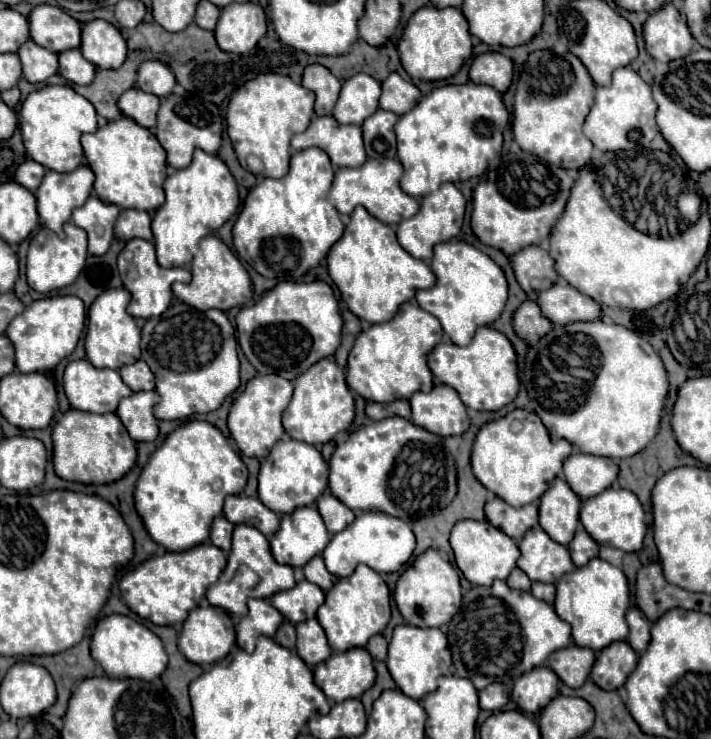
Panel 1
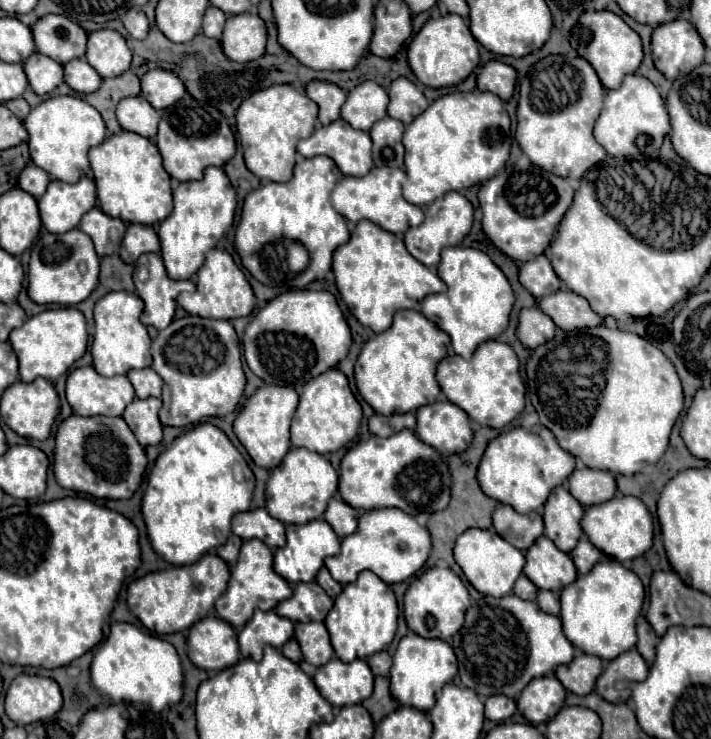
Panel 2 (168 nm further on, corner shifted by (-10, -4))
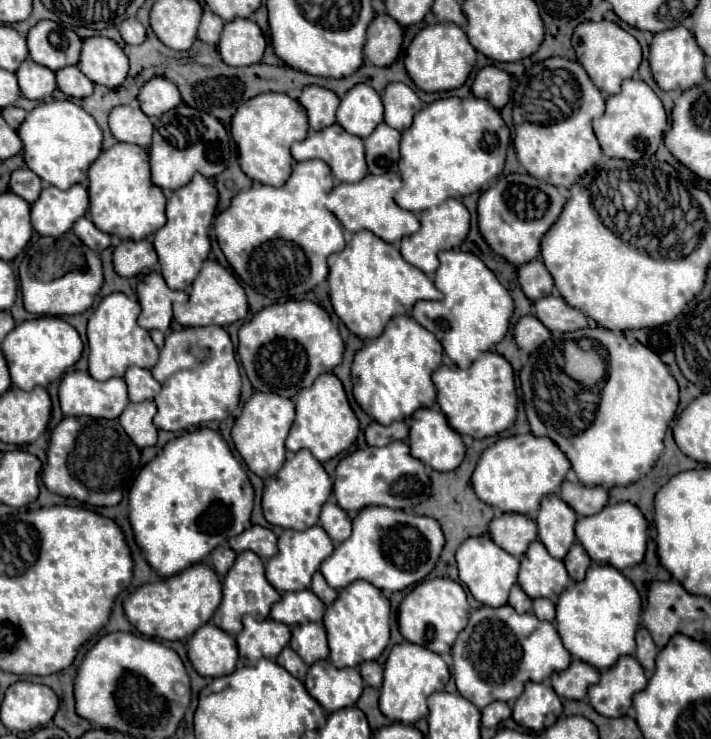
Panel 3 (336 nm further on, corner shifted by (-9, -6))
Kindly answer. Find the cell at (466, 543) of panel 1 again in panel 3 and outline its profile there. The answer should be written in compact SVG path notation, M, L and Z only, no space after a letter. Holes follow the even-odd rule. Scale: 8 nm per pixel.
M488 533L480 537L468 537L456 551L456 563L458 577L470 589L474 599L488 607L500 607L502 603L508 603L508 591L518 579L520 561L514 555L502 551Z

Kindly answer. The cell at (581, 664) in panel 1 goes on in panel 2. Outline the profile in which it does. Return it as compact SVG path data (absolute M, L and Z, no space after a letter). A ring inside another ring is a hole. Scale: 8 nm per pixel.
M579 653L571 663L559 665L555 669L555 675L567 691L575 695L587 695L593 691L593 685L601 671L603 671L603 663L599 657Z

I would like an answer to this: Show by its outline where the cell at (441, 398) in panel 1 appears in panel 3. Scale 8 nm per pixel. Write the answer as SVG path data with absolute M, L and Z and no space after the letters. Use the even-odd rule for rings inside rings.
M418 409L410 417L408 423L410 423L408 445L410 445L410 451L416 459L422 459L422 463L426 463L428 467L432 467L436 471L452 471L464 461L466 447L462 443L462 435L450 427L450 423L448 423L446 415L442 415L442 411Z

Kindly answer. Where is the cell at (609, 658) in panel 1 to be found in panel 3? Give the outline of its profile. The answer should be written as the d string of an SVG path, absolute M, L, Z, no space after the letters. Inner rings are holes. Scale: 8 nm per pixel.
M624 655L600 675L600 681L590 687L590 705L606 717L622 717L632 705L634 691L646 687L646 673L636 657Z

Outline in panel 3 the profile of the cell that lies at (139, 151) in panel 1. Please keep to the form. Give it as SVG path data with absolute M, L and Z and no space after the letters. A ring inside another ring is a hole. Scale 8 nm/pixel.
M116 143L110 149L102 151L98 159L88 169L88 193L90 193L90 219L100 231L108 235L116 235L120 239L146 239L158 231L166 223L166 197L158 185L152 183L150 177L150 161L148 151L134 143Z

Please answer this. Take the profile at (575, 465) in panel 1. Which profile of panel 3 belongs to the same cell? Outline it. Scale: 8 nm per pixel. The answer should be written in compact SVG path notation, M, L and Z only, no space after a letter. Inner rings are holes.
M580 481L562 483L562 499L574 507L578 515L594 515L602 507L608 505L608 489L606 487L588 487Z

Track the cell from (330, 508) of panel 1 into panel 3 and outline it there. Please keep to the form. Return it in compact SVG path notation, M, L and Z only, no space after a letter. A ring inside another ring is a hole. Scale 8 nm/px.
M328 501L328 503L322 505L320 523L326 529L326 533L330 535L330 539L332 539L334 545L340 545L352 533L352 519L334 501Z

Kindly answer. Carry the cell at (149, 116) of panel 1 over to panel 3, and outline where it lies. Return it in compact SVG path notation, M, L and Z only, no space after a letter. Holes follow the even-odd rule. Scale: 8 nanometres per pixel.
M120 105L120 107L112 109L108 123L110 123L112 135L118 141L136 143L136 145L140 145L144 149L150 147L152 121L148 119L148 115L144 115L144 111L140 107Z

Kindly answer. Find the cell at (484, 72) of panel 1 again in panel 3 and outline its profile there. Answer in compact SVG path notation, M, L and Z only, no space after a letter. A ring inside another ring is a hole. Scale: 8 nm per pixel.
M494 65L482 67L472 83L472 95L490 101L496 109L502 109L510 99L510 75Z

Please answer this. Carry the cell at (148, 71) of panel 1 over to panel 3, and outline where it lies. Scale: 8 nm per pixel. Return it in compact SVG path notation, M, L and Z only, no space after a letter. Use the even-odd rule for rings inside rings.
M152 77L150 81L146 81L138 93L138 101L140 109L148 117L158 117L182 103L178 87L166 77Z

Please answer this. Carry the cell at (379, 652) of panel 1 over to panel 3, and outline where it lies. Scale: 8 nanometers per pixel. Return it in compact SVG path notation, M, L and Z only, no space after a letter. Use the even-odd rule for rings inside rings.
M366 661L366 663L362 663L360 665L360 673L362 673L362 677L364 677L364 681L368 683L368 685L372 685L372 687L380 687L382 685L382 681L384 681L384 669L382 669L382 665L378 663L378 661Z

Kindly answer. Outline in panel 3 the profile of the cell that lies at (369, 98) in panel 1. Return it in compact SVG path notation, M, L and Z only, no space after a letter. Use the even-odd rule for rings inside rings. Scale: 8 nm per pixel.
M354 85L340 101L336 121L352 135L366 137L378 123L382 123L384 105L380 95L370 85Z

